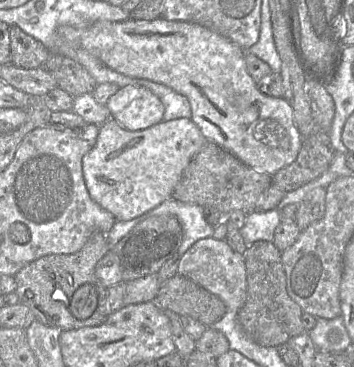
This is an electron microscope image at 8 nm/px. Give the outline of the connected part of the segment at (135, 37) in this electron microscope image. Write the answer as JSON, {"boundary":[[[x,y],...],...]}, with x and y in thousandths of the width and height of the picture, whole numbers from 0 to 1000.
{"boundary":[[[458,44],[435,54],[274,57],[243,76],[169,68],[155,82],[147,142],[161,142],[169,125],[237,134],[328,196],[460,229],[523,262],[537,281],[540,327],[582,381],[647,411],[715,460],[768,480],[839,431],[856,376],[831,335],[819,283],[799,264],[743,256],[698,196],[692,136],[576,71],[477,57]]]}

